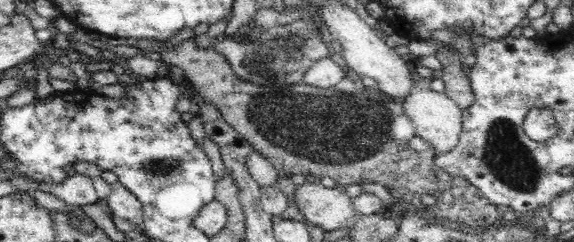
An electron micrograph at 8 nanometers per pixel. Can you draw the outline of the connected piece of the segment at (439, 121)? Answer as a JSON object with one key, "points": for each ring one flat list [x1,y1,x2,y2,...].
{"points":[[422,81,420,84,417,82,401,101,403,102,403,115,414,124,416,136,426,140,428,146,437,150,437,156,450,153,459,144,463,111,445,92,434,92,427,86,427,82]]}

